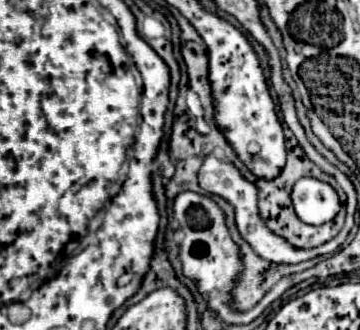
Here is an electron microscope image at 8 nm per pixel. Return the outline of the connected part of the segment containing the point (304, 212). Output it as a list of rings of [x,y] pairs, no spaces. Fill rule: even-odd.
[[[310,178],[310,182],[296,182],[294,186],[294,208],[300,220],[306,224],[322,222],[322,188],[324,182]]]

